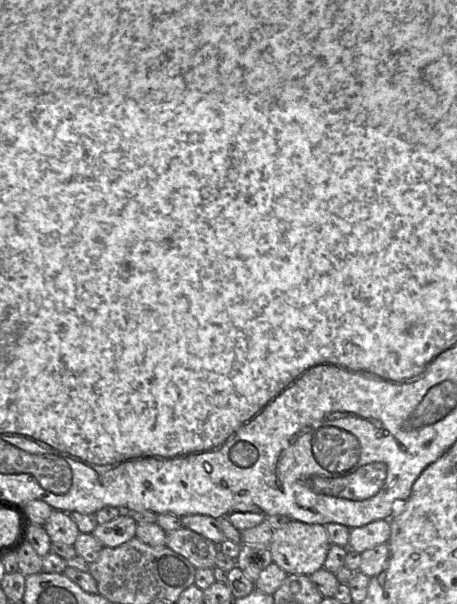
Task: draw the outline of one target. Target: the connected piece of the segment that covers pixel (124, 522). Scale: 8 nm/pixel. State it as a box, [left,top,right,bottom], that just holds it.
[93,512,138,547]

